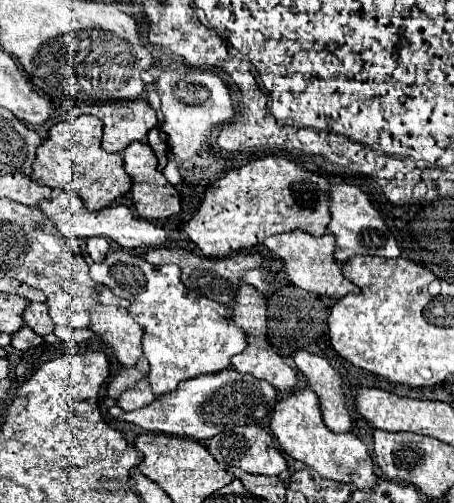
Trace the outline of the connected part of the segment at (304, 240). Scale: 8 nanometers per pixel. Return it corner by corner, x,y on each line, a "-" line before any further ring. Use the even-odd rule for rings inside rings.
302,231
280,233
274,237
268,237
264,241
264,247
268,249
272,259
280,259
284,263
284,273
286,273
288,281
304,291
328,295
334,299
360,291
354,283
350,283
346,277
342,277
342,265
332,259
334,235
330,235
330,233
324,233
322,237
310,237
308,233
302,233

